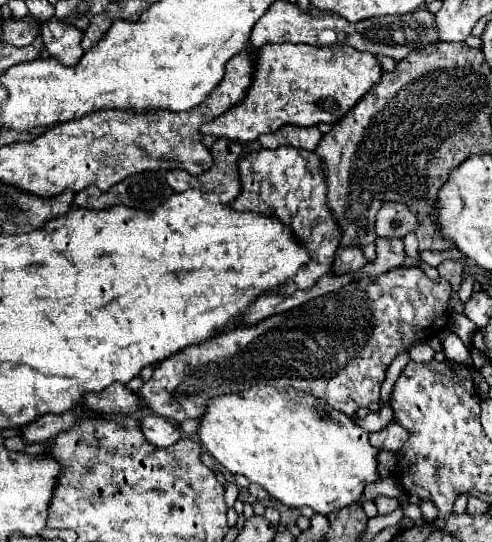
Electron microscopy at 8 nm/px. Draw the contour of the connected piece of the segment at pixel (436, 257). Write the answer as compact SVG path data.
M445 250L445 252L419 252L419 256L421 256L421 260L425 262L425 264L429 264L429 266L437 266L437 264L441 264L443 260L449 260L449 258L455 258L455 260L459 260L459 258L463 258L463 254L461 252L457 252L457 250Z

